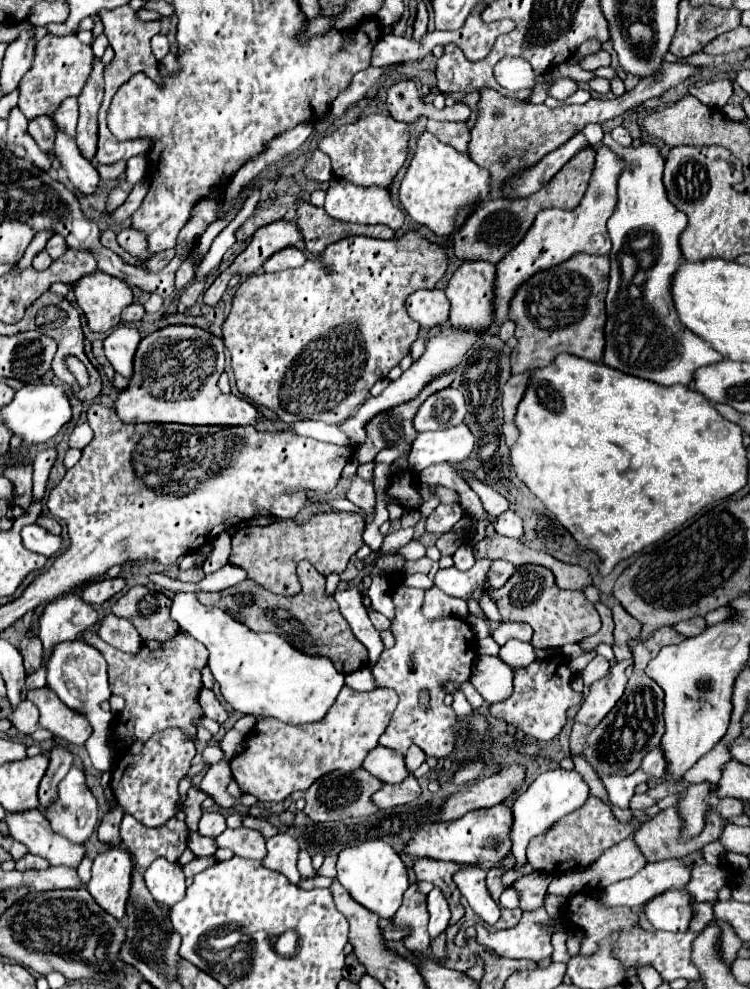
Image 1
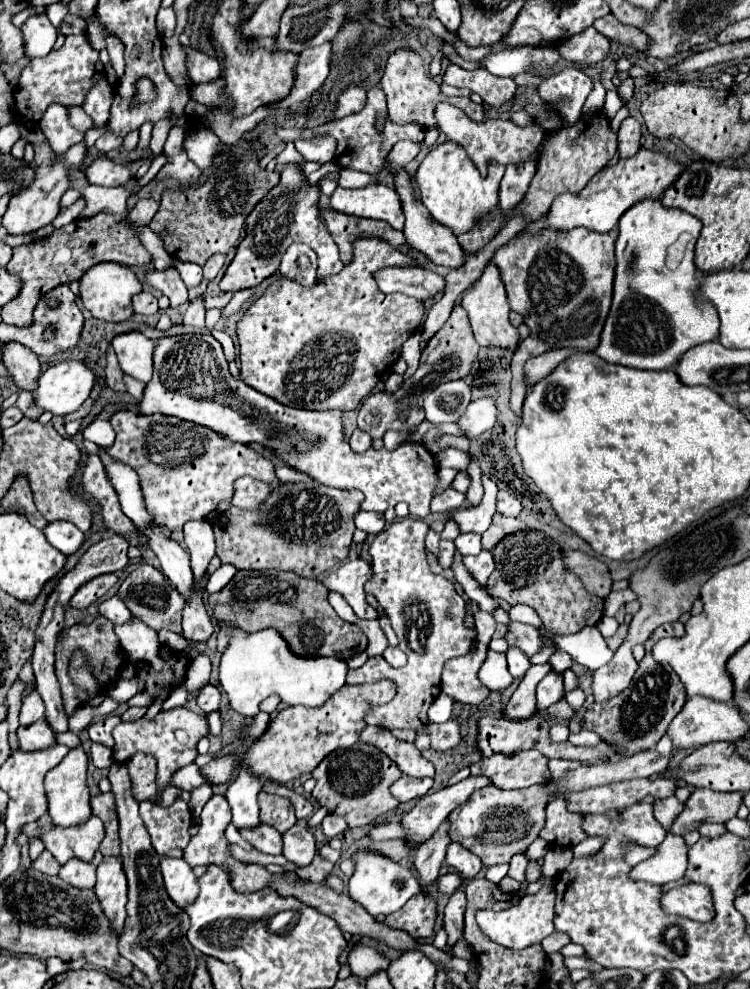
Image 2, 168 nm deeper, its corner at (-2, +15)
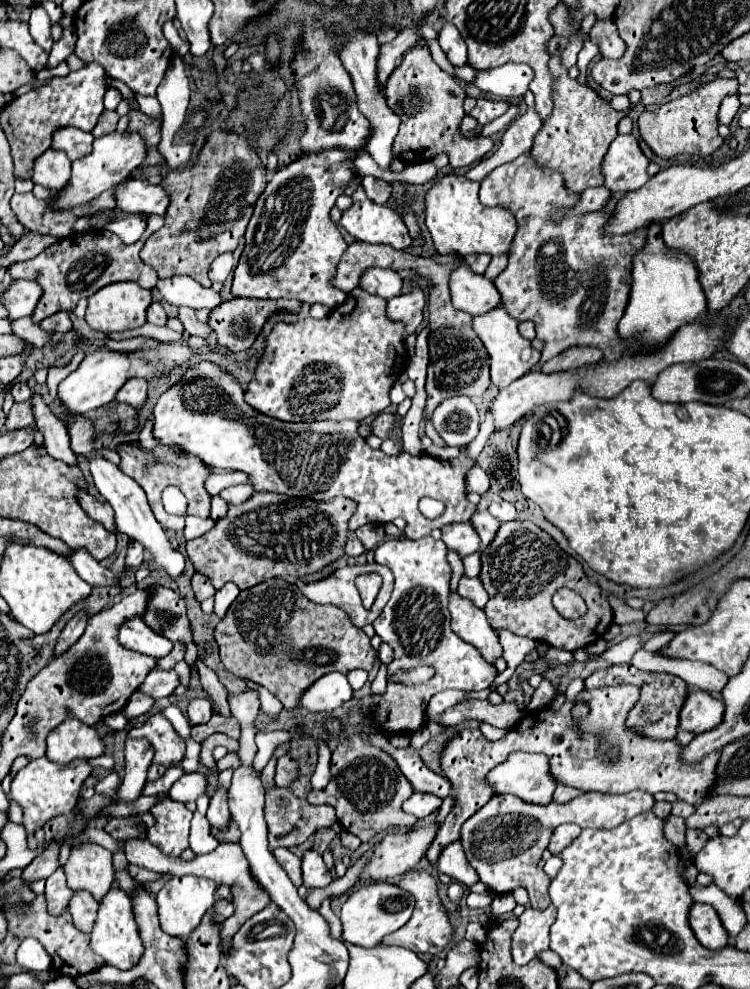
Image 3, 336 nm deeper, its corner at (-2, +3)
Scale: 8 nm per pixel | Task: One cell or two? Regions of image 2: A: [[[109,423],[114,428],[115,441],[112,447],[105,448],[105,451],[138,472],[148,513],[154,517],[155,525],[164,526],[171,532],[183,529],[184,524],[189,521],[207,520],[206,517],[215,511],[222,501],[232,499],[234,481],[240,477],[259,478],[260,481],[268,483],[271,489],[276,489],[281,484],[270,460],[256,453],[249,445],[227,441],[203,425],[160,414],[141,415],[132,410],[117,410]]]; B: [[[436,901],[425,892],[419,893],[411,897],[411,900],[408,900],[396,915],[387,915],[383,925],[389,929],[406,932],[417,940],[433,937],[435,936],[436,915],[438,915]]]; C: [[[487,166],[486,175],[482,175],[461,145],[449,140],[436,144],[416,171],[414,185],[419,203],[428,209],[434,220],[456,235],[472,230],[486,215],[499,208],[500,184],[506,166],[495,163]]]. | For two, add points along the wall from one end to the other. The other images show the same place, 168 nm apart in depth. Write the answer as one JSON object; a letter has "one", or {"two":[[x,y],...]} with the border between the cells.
{"A":"one","B":"one","C":"one"}

